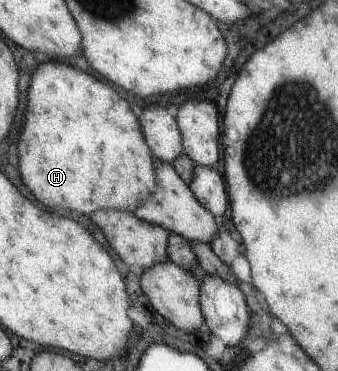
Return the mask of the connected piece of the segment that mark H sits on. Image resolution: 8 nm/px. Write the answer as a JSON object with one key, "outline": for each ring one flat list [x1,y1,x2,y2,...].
{"outline":[[43,62,33,76,27,106,25,128,19,142,21,174,25,184,45,206,67,208,81,214,91,214,101,208,133,210,137,202,147,200,156,188,151,150,141,136,139,122,129,104,103,80,67,62]]}

